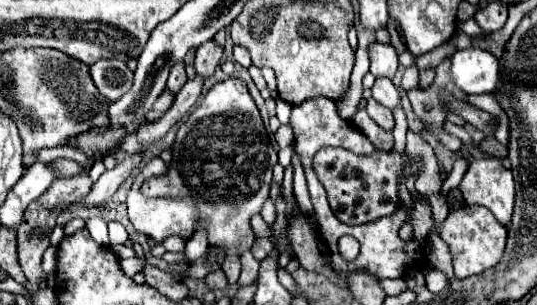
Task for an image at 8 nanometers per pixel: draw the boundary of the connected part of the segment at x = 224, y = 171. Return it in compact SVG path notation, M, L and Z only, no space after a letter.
M229 77L215 83L201 105L189 115L187 123L179 127L171 151L173 161L169 173L159 179L149 179L143 185L143 195L189 195L195 199L201 217L209 219L209 245L223 249L227 255L241 255L251 249L255 235L249 219L261 211L269 197L277 151L269 141L245 81Z

